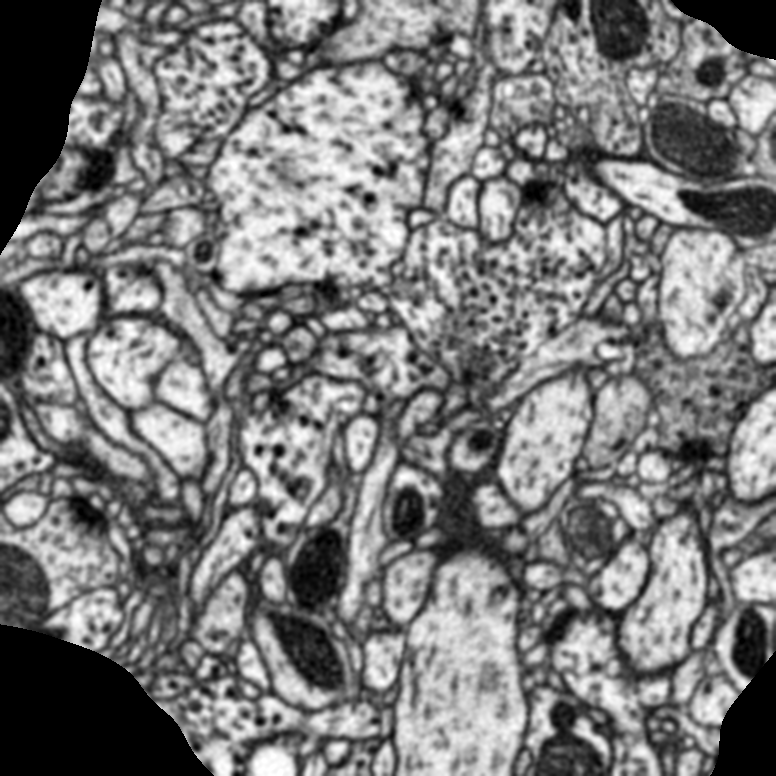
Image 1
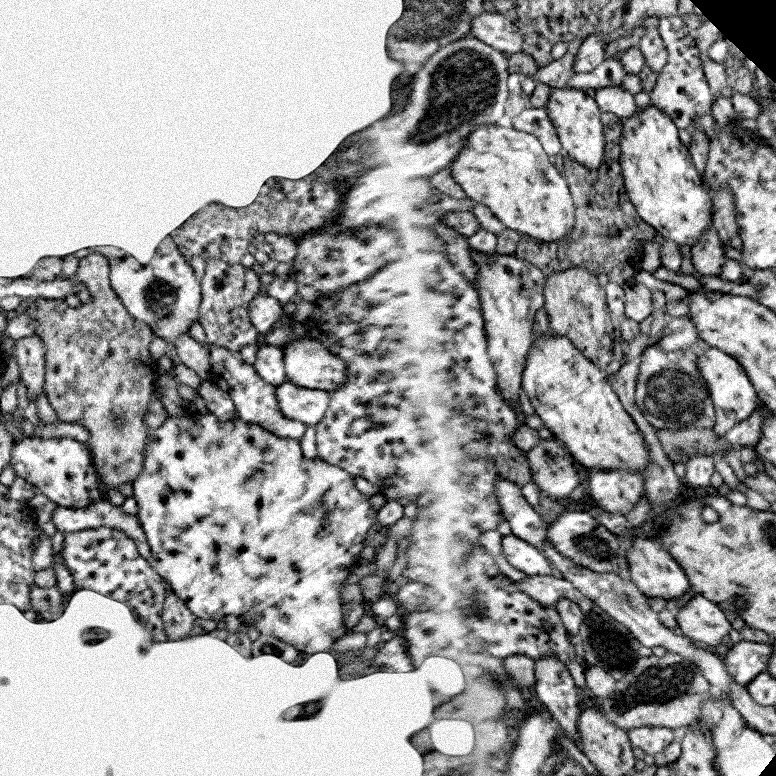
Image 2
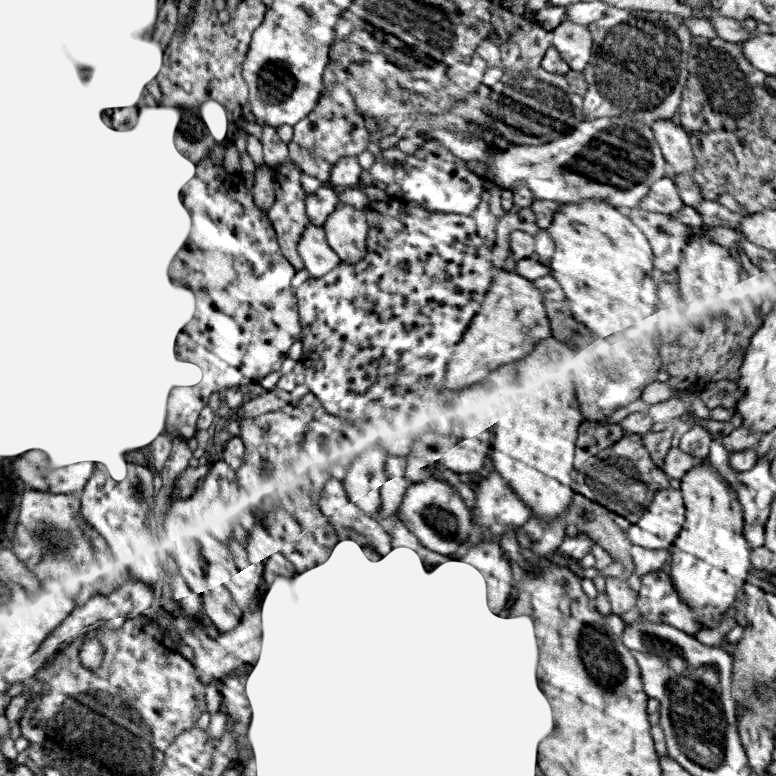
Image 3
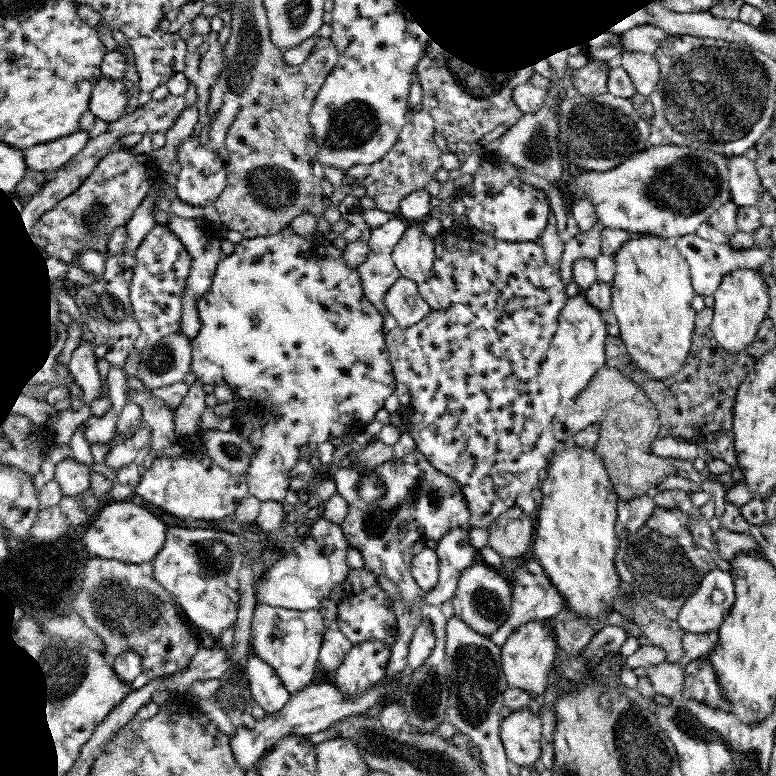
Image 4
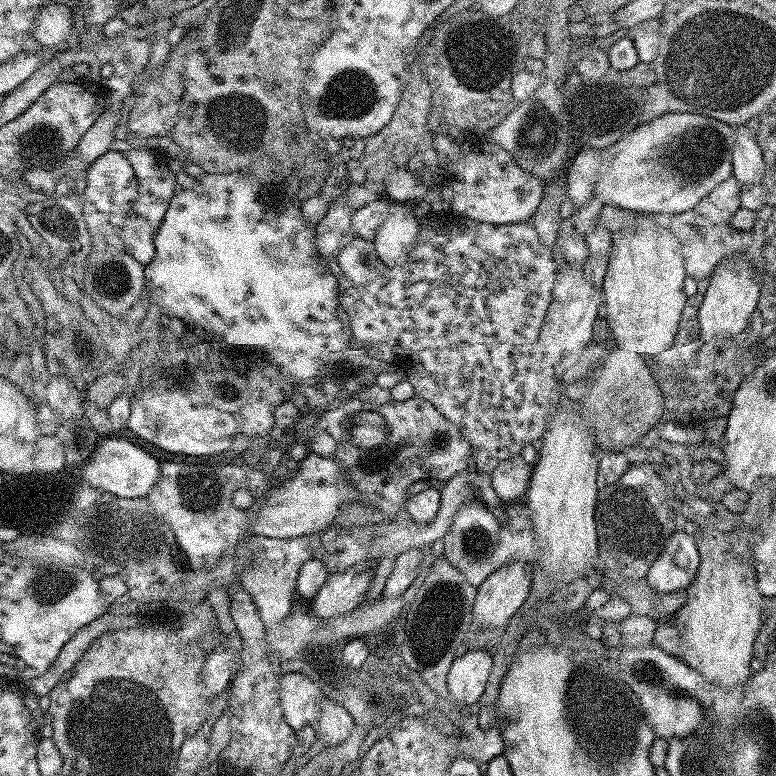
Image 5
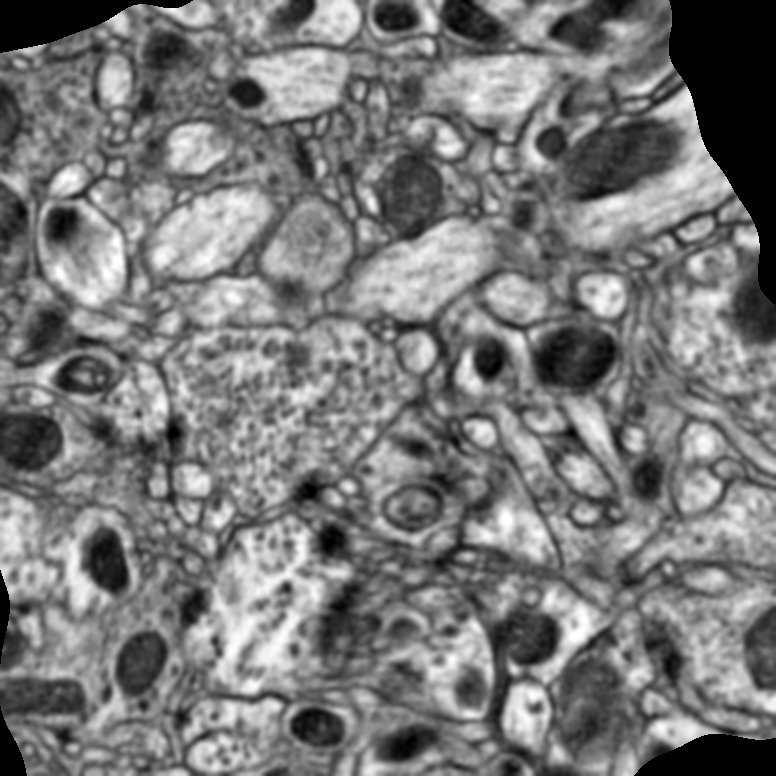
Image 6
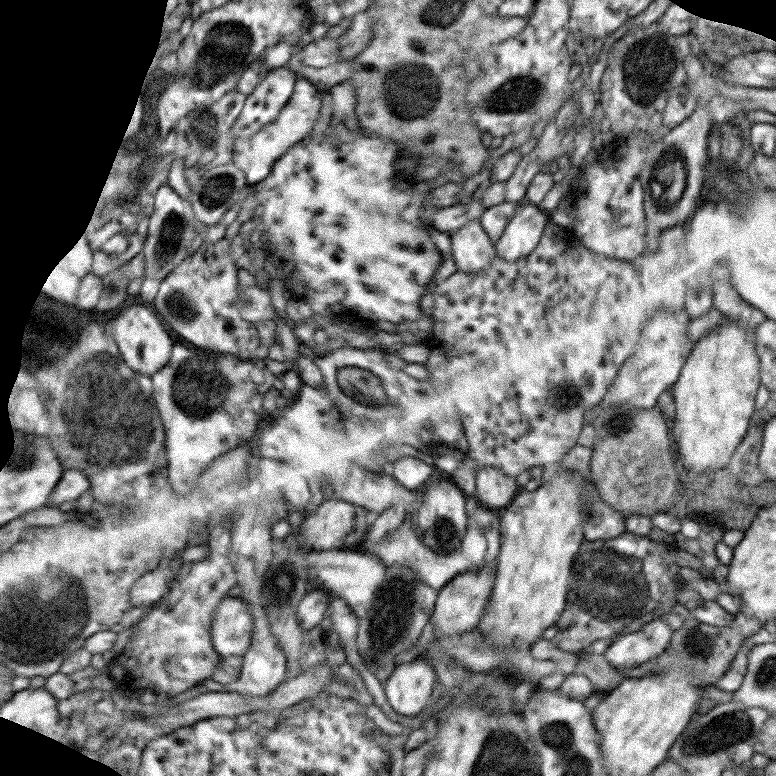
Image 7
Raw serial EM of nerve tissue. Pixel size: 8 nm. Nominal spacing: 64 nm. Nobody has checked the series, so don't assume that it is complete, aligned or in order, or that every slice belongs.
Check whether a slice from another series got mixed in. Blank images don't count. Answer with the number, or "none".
none

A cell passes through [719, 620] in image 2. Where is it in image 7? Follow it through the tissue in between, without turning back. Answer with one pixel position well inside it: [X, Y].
[408, 687]

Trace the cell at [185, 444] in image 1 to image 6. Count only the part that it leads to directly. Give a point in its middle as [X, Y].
[578, 547]

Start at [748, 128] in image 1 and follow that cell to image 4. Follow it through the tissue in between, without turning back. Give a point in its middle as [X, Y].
[643, 71]

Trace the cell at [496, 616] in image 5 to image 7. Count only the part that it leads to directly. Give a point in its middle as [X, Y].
[460, 603]

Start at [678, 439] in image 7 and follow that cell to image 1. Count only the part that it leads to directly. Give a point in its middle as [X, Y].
[702, 279]

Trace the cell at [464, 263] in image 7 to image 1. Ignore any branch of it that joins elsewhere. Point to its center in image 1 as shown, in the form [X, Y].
[462, 210]

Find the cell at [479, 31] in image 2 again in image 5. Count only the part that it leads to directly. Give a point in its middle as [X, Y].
[748, 165]

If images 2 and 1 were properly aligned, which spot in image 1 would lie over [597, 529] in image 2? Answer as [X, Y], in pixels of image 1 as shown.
[430, 503]

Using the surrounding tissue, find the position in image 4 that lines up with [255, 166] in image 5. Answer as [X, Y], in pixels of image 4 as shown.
[294, 227]

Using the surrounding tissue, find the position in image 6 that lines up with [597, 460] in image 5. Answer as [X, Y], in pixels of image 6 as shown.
[368, 249]

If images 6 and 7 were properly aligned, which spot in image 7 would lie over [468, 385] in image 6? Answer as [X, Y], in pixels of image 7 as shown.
[446, 499]

